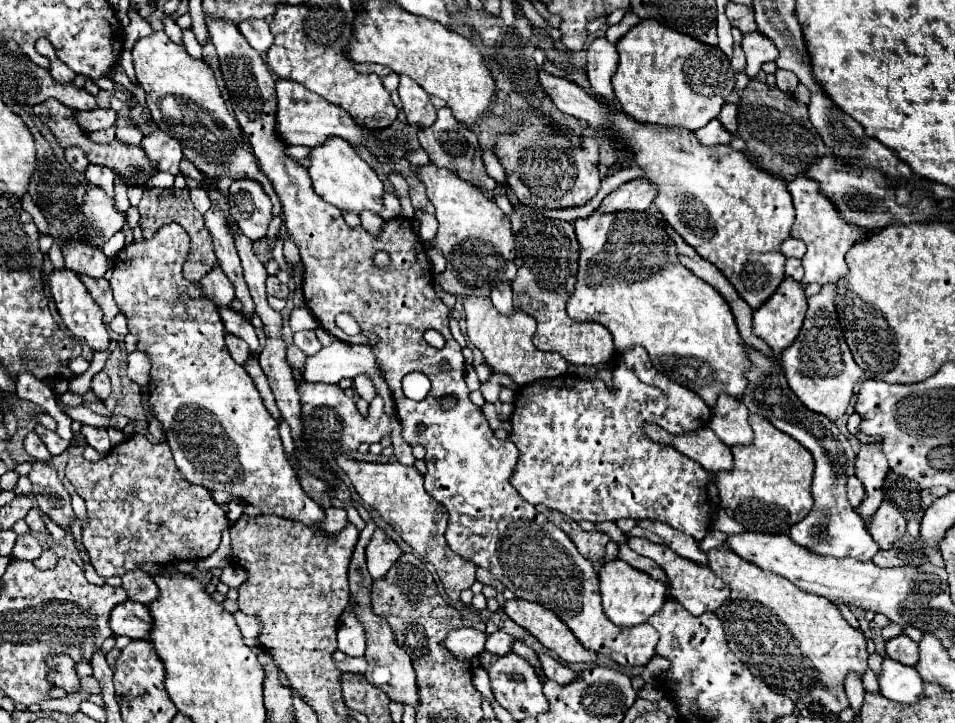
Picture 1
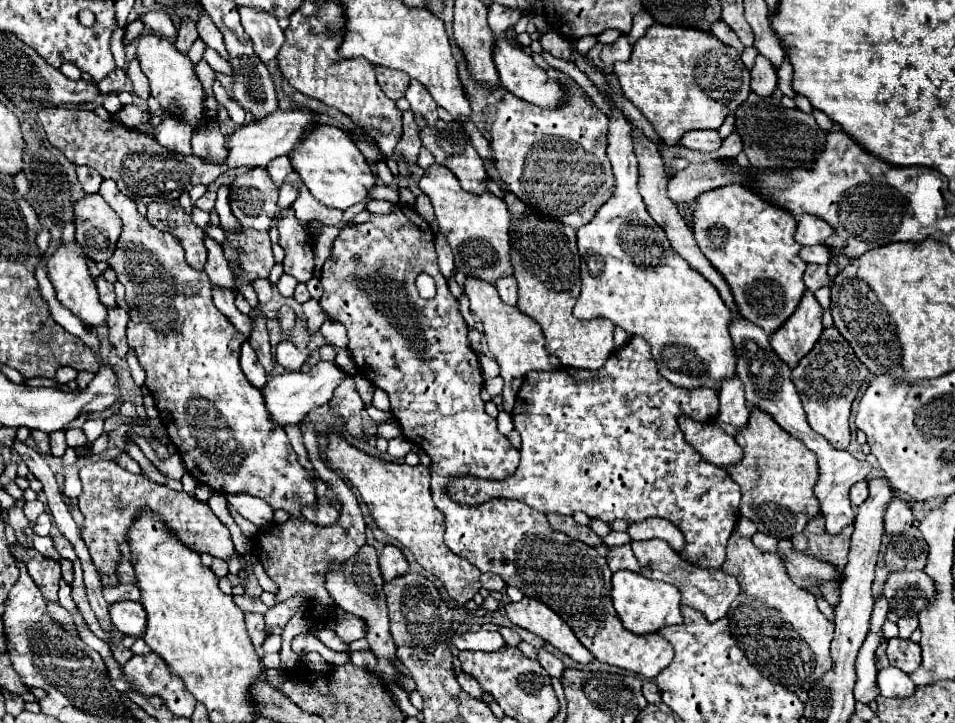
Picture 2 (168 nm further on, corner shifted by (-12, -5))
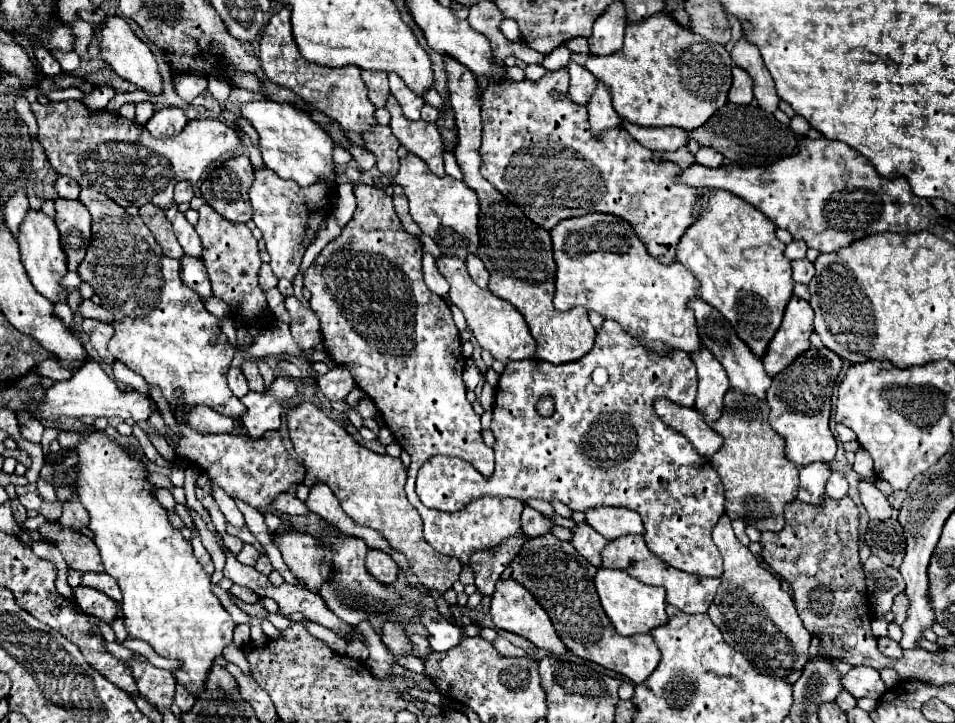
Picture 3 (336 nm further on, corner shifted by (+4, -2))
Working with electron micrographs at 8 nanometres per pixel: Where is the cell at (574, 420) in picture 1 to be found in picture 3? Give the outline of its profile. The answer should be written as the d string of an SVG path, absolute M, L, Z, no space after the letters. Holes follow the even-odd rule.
M604 320L602 328L596 330L594 348L576 362L554 366L540 358L530 358L506 364L496 386L496 402L492 410L494 420L490 426L496 438L496 472L488 480L484 478L484 484L476 484L476 476L472 474L456 474L454 456L436 456L438 470L432 470L430 474L432 460L424 462L418 472L416 492L424 506L442 512L462 510L466 504L470 504L470 500L476 500L484 494L510 496L522 502L526 502L528 498L556 498L568 508L580 512L598 506L622 506L642 516L644 542L662 562L688 574L720 578L724 572L722 558L710 538L710 532L718 518L724 514L724 488L716 470L710 466L710 460L700 456L680 432L666 426L652 408L656 396L666 396L680 406L694 406L696 386L696 366L688 358L688 354L676 350L676 354L660 358L660 354L652 354L652 350L648 350L642 342L632 338L632 334L622 330L618 322ZM596 368L608 370L608 382L604 386L596 386L592 382L592 372ZM542 396L554 398L554 414L548 418L542 418L536 412L536 402ZM624 416L626 424L634 428L634 446L630 442L624 444L624 430L618 430L616 426L618 420Z

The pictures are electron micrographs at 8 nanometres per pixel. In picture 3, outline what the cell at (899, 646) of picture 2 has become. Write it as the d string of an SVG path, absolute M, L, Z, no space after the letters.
M878 638L878 648L884 656L890 656L890 658L900 658L902 656L902 648L898 642L890 640L890 638Z

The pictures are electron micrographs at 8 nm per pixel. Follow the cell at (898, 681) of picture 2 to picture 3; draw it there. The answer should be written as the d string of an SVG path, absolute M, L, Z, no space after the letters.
M856 666L842 676L842 686L858 700L858 698L882 698L886 692L886 686L878 674L878 670L872 670L868 666Z

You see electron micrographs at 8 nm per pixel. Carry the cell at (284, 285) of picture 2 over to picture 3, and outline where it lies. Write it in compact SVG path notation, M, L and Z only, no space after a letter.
M294 296L286 298L286 308L292 316L290 330L292 330L296 344L302 346L302 350L310 350L310 348L318 346L322 340L322 328L320 328L320 320L318 320L316 312L312 308L308 310Z

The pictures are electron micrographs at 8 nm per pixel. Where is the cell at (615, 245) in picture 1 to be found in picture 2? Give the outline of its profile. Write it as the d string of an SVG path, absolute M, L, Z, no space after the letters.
M610 111L608 117L608 159L614 169L616 185L610 201L600 207L600 211L588 225L582 225L578 229L578 251L582 257L582 291L574 307L574 317L580 321L604 317L622 327L630 337L644 337L644 341L652 349L652 357L658 365L660 375L666 377L670 383L684 389L708 387L718 391L724 379L736 375L736 355L728 333L732 313L724 305L716 287L700 273L692 271L688 263L678 253L674 253L664 229L646 211L642 195L638 193L638 163L632 149L630 125L618 111Z

